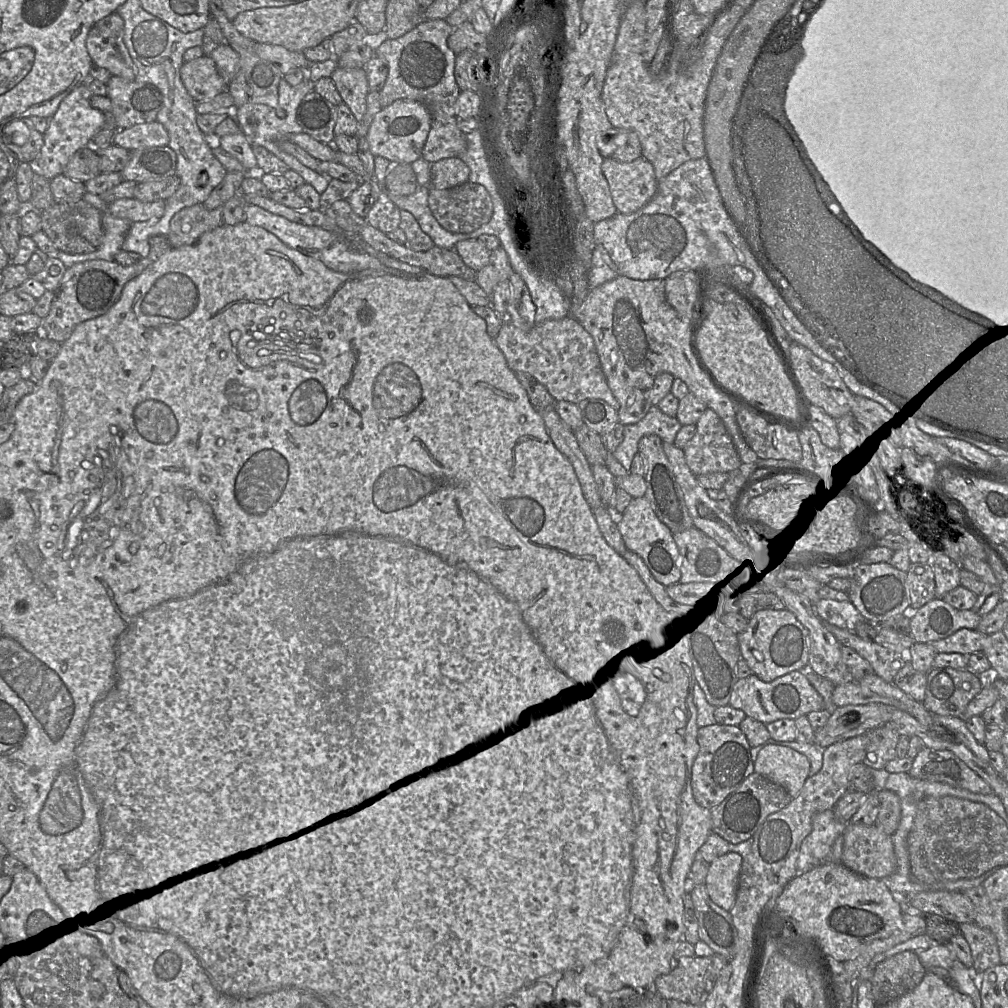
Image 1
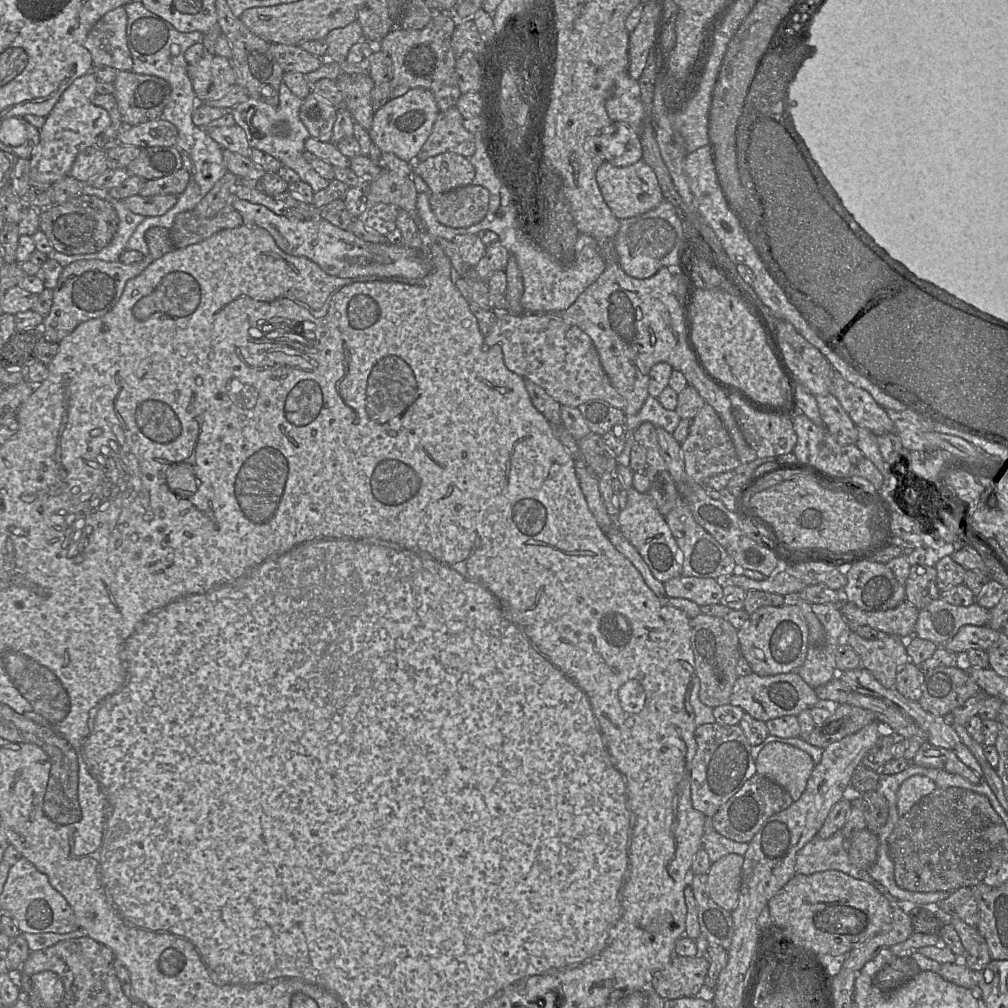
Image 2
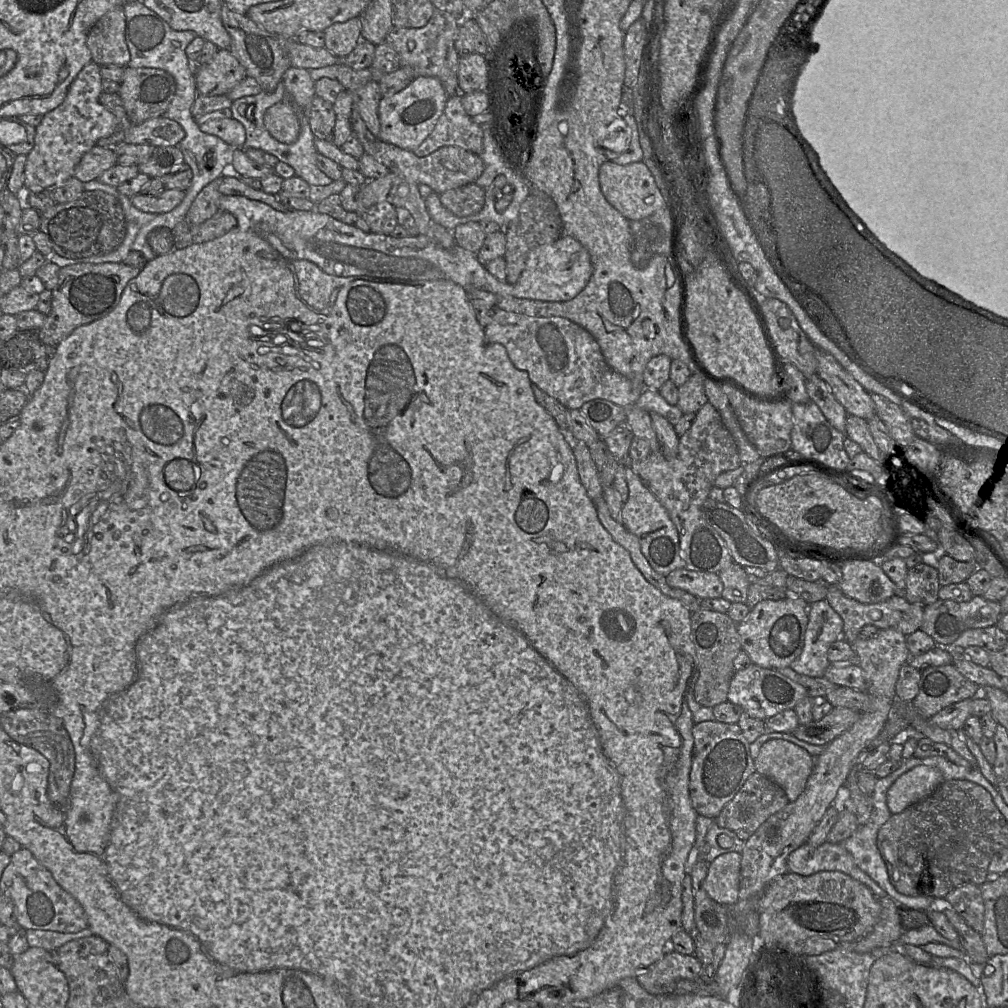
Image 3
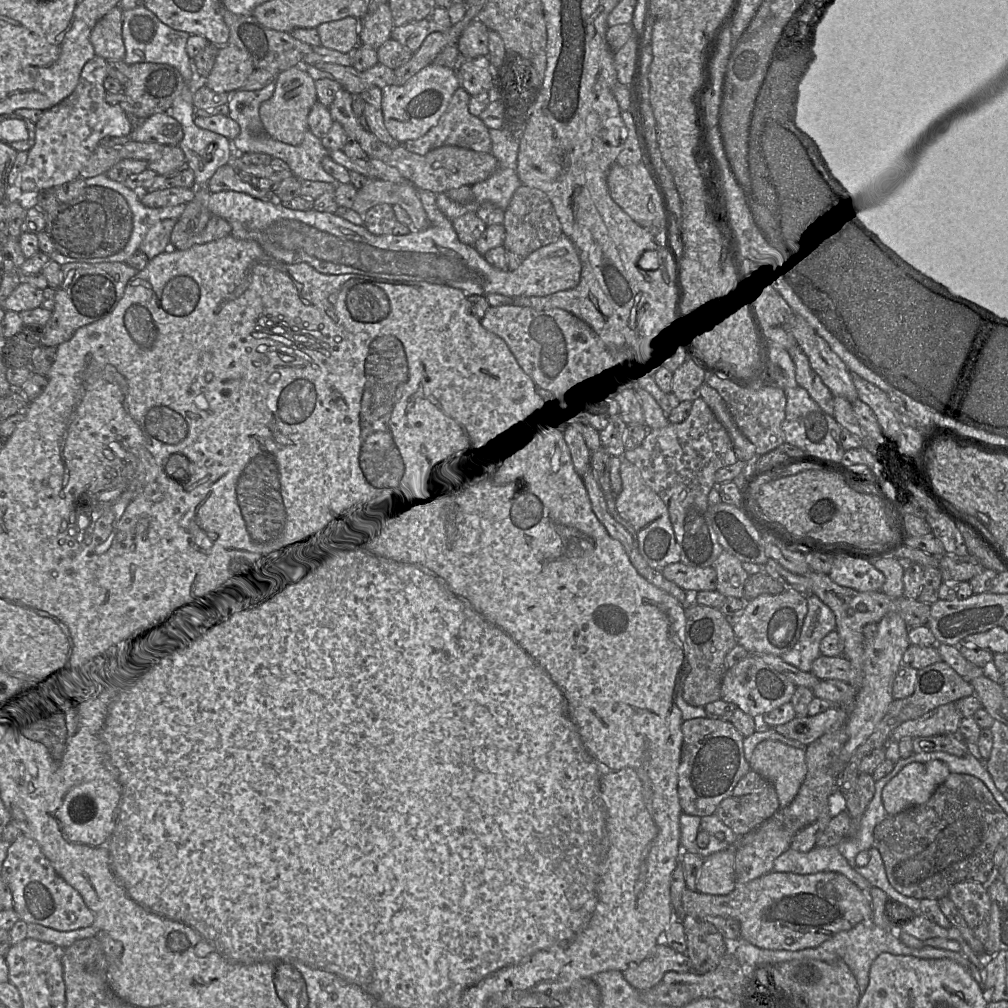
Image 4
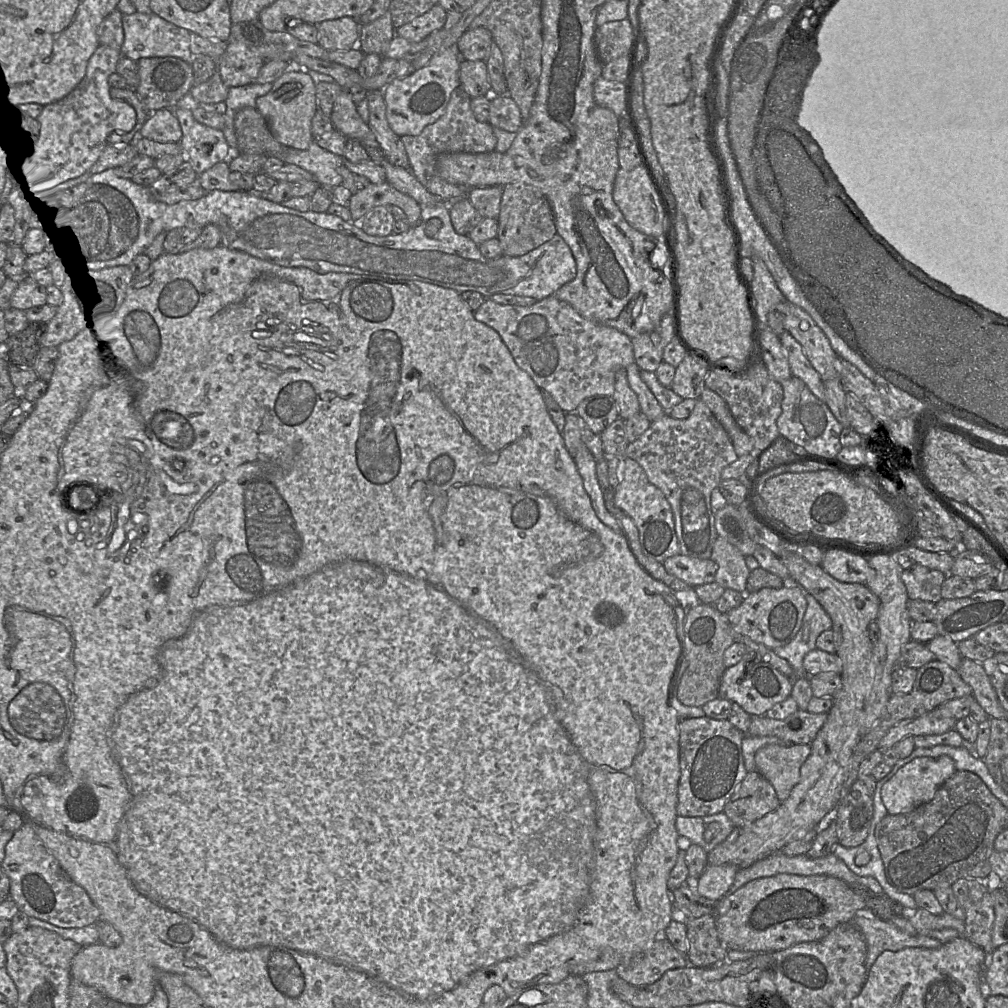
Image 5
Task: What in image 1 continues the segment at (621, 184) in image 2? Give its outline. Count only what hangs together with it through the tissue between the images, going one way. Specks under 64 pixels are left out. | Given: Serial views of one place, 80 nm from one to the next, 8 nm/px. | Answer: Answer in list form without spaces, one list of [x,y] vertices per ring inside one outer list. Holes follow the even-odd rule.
[[[644,157],[628,163],[604,158],[601,171],[619,214],[627,215],[638,211],[656,193],[658,180],[654,167]]]

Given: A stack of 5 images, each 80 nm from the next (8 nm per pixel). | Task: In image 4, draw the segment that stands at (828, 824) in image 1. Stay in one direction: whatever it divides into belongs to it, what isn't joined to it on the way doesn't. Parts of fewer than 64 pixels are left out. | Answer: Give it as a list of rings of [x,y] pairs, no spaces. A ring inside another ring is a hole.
[[[815,846],[809,852],[799,852],[789,849],[774,860],[772,871],[799,875],[836,872],[846,876],[865,893],[872,887],[867,879],[849,865],[837,846]]]

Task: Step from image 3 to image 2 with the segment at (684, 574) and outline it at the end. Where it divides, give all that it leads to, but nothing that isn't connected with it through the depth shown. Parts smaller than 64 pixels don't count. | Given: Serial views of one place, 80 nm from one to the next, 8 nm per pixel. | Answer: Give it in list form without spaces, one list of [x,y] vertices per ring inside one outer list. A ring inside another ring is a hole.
[[[679,575],[663,583],[665,592],[674,598],[685,598],[700,607],[720,603],[723,597],[722,581]]]

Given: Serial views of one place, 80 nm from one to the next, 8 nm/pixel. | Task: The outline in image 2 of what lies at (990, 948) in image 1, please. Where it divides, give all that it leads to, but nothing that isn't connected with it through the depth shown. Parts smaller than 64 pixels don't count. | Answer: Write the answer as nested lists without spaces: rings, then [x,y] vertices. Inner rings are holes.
[[[949,918],[949,923],[957,931],[964,947],[961,962],[973,971],[985,969],[992,960],[985,938],[975,927],[969,926],[958,918]]]

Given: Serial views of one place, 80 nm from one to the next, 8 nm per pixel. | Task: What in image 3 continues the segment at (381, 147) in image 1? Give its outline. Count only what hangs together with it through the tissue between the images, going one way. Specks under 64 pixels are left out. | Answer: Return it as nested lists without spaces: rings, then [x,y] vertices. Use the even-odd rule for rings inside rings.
[[[418,76],[403,90],[382,97],[378,107],[380,140],[414,151],[433,131],[448,98],[440,80],[432,76]]]

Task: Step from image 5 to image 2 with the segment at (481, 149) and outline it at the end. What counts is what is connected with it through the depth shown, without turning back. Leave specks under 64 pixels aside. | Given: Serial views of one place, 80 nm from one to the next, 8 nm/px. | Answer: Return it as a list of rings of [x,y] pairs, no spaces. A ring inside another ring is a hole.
[[[456,106],[440,111],[416,161],[425,161],[445,152],[453,152],[468,159],[472,157],[476,150],[474,134],[464,128],[463,120]]]

